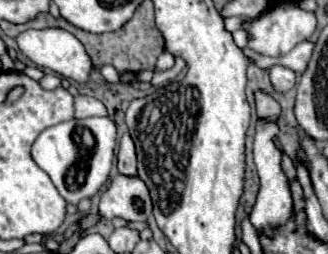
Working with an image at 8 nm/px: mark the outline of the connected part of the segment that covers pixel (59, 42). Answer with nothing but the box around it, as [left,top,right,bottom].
[17,29,93,83]

